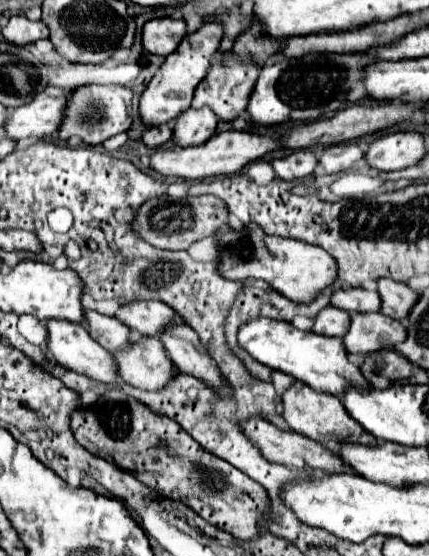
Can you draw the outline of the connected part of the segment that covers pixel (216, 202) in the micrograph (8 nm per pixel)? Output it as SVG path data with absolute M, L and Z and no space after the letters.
M169 195L153 197L137 209L133 219L133 231L147 243L159 249L187 249L191 243L215 235L227 223L227 207L215 195L199 195L199 197L183 197L179 201Z

